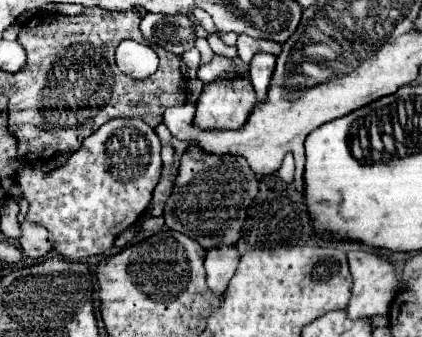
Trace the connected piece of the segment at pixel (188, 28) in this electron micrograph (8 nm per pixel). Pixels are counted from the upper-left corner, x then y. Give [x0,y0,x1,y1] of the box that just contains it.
[140,14,196,56]

